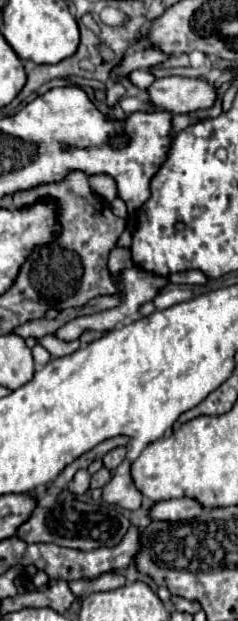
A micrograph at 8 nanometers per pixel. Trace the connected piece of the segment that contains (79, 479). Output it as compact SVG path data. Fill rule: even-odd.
M79 470L73 476L71 484L67 484L67 490L73 492L75 496L83 496L89 490L89 474L87 474L87 470Z

